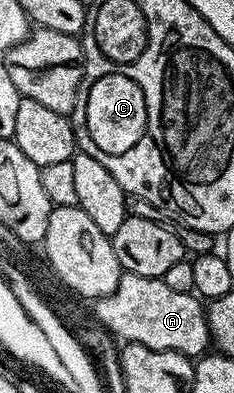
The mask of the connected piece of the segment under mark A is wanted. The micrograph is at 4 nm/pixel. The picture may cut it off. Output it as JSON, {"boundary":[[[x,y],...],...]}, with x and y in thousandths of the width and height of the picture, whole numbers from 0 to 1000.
{"boundary":[[[526,697],[521,712],[496,725],[479,748],[415,763],[410,809],[474,852],[538,873],[594,873],[632,888],[671,893],[765,893],[799,908],[863,908],[902,880],[893,817],[880,812],[885,784],[868,763],[829,746],[752,746],[722,725],[701,725],[692,707],[598,705],[594,700]]]}

